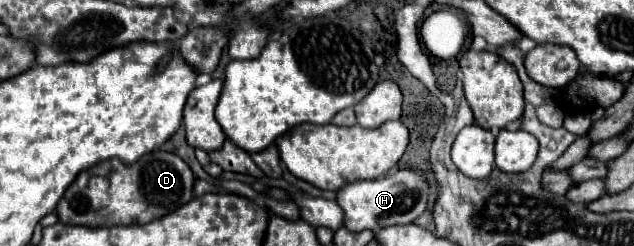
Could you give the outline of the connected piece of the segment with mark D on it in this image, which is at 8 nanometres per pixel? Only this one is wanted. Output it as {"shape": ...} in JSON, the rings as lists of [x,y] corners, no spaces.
{"shape":[[[153,150],[133,164],[123,164],[119,158],[111,158],[75,178],[65,190],[57,214],[61,222],[77,226],[147,224],[187,204],[193,198],[193,182],[195,176],[191,168],[171,152]]]}

